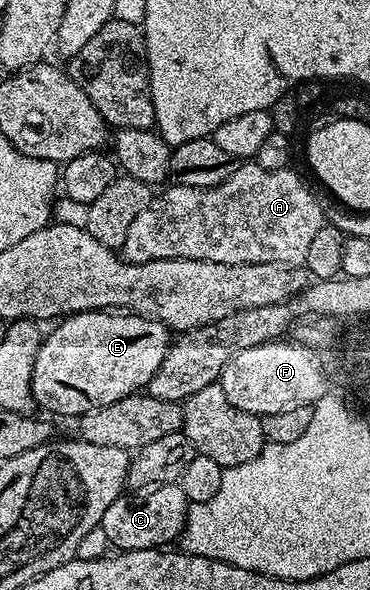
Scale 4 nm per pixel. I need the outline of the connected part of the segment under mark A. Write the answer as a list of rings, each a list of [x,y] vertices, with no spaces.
[[[254,162],[244,163],[242,166],[236,167],[231,173],[230,178],[225,182],[221,182],[212,188],[194,188],[193,186],[185,186],[184,184],[175,184],[171,188],[164,187],[163,193],[156,195],[148,202],[147,208],[141,210],[137,214],[137,218],[133,218],[131,225],[128,226],[128,232],[125,234],[124,244],[121,249],[123,259],[128,260],[130,264],[145,264],[154,260],[208,260],[209,262],[217,262],[218,264],[293,264],[298,265],[300,262],[306,261],[307,251],[313,242],[313,238],[317,238],[317,234],[325,227],[323,220],[323,208],[315,201],[315,196],[309,189],[303,185],[303,180],[297,173],[291,172],[290,167],[281,170],[261,170],[261,166]]]

